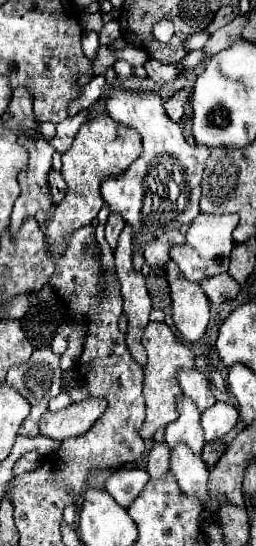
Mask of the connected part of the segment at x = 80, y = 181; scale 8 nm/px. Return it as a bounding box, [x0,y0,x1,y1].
[45,114,141,258]

